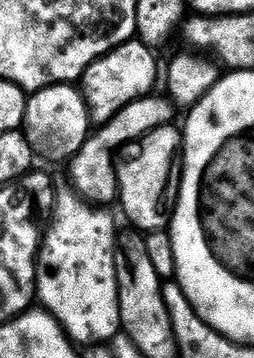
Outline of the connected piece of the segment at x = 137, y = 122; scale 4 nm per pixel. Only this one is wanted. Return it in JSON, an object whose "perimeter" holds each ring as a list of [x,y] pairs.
{"perimeter":[[[149,94],[143,96],[141,100],[130,102],[130,106],[118,110],[114,118],[99,125],[67,165],[68,172],[72,175],[71,187],[76,195],[92,206],[115,205],[120,195],[120,174],[116,151],[126,147],[127,144],[135,145],[162,124],[172,124],[174,120],[172,112],[174,113],[173,105],[163,95]]]}

